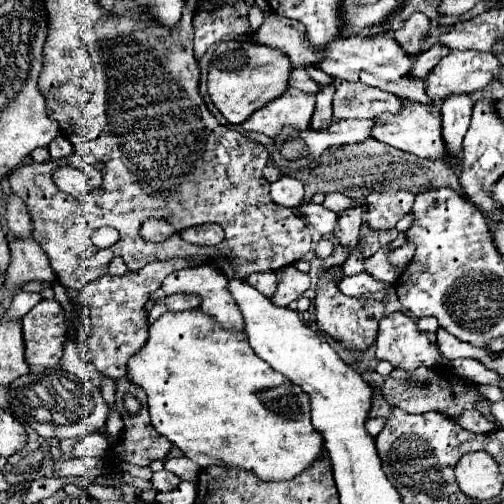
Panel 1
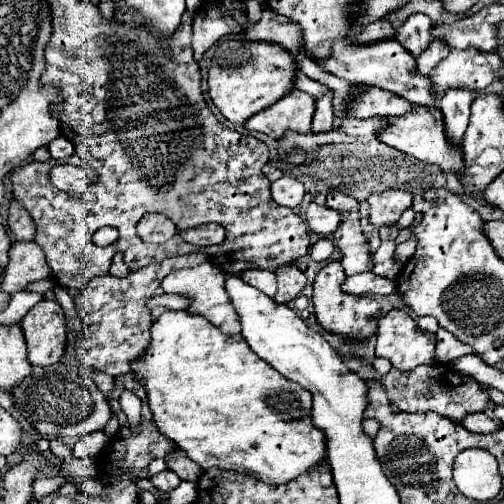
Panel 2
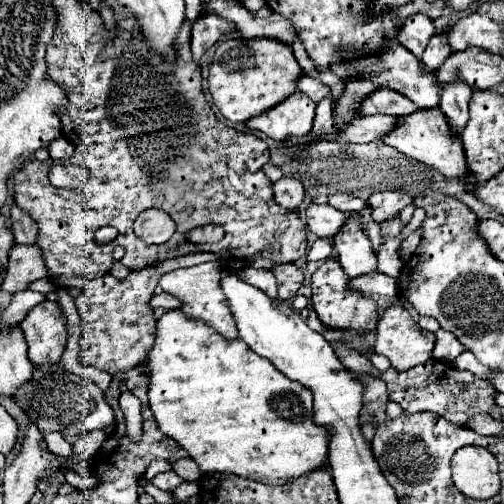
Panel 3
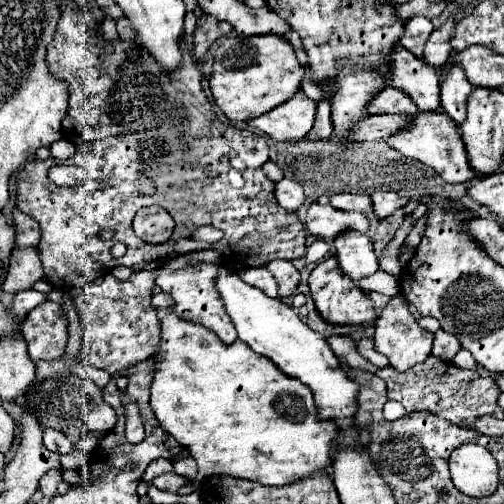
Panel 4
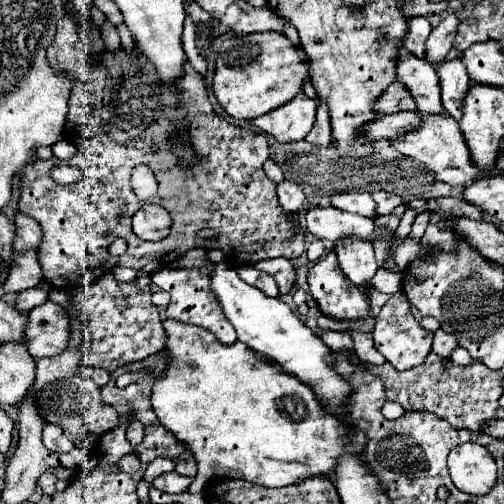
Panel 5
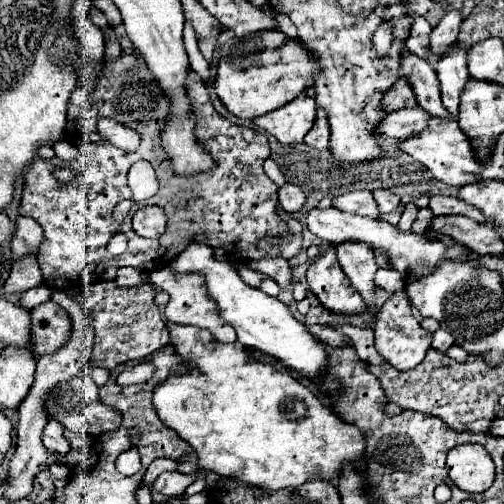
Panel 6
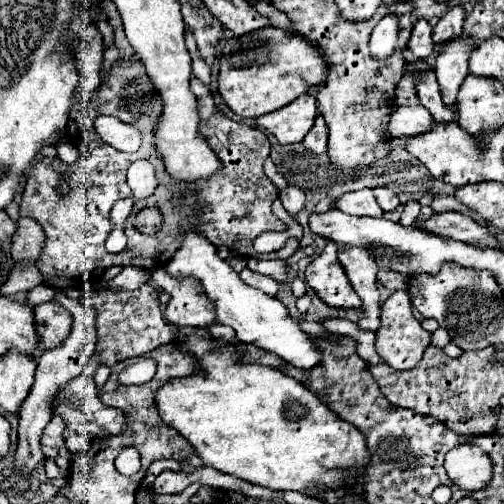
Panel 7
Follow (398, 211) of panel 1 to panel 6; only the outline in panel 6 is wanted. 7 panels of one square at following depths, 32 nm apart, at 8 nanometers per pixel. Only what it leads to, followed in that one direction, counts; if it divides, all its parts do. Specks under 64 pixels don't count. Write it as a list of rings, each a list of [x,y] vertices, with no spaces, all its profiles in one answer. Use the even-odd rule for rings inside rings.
[[[376,190],[374,192],[374,200],[378,202],[378,208],[380,208],[382,214],[396,210],[398,204],[400,204],[400,198],[396,194],[392,194],[390,190]]]

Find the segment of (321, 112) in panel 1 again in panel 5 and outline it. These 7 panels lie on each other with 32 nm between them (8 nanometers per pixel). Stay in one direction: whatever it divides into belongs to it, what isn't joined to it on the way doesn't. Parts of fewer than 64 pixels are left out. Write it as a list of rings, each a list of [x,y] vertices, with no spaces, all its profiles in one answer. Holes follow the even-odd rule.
[[[318,104],[318,114],[316,114],[316,122],[314,128],[308,132],[306,140],[320,144],[320,146],[328,146],[332,138],[332,128],[330,128],[330,114],[328,114],[328,106],[326,104]]]

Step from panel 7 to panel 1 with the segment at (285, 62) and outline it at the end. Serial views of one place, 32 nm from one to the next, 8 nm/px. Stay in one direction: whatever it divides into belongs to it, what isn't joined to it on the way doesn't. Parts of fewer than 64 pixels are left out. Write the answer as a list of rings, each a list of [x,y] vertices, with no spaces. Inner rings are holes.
[[[222,42],[216,46],[208,68],[208,96],[228,124],[242,124],[248,114],[256,112],[288,88],[290,60],[276,48],[256,42]]]

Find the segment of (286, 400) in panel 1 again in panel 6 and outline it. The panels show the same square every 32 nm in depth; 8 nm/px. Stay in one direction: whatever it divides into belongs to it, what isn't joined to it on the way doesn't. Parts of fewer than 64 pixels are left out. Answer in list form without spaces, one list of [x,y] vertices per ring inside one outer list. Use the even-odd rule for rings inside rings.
[[[166,322],[166,328],[170,332],[170,346],[174,346],[176,354],[180,356],[180,360],[184,364],[188,364],[188,370],[184,374],[170,374],[164,382],[160,382],[156,388],[154,388],[154,396],[152,396],[152,404],[156,408],[156,414],[158,418],[162,420],[164,426],[168,426],[170,430],[174,430],[182,440],[186,440],[192,450],[196,452],[198,456],[198,476],[194,480],[194,484],[190,484],[186,488],[186,494],[198,494],[204,490],[204,474],[208,472],[214,472],[218,476],[232,476],[236,480],[242,480],[242,482],[248,482],[248,484],[254,484],[254,486],[260,486],[260,488],[268,488],[268,490],[280,490],[280,488],[298,488],[302,486],[304,482],[308,480],[314,480],[314,478],[320,478],[320,480],[328,480],[332,482],[332,478],[336,480],[338,474],[340,474],[340,468],[344,464],[344,460],[352,460],[352,462],[360,462],[365,457],[366,441],[365,436],[356,428],[356,426],[350,426],[346,424],[344,420],[340,420],[312,390],[310,386],[306,384],[300,384],[300,380],[292,378],[286,370],[280,370],[280,368],[274,368],[272,364],[262,364],[258,360],[252,358],[250,350],[246,346],[242,346],[240,342],[234,342],[234,344],[222,344],[218,342],[208,330],[204,328],[196,328],[196,326],[182,326],[182,324],[174,324],[174,322]]]

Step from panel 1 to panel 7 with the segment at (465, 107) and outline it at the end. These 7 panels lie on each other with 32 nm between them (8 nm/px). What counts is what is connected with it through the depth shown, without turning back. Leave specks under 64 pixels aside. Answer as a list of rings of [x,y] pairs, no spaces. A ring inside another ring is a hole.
[[[456,38],[448,44],[444,44],[436,58],[436,78],[442,92],[442,102],[448,106],[456,106],[456,94],[462,86],[464,78],[468,76],[468,56],[474,48],[474,40]]]

